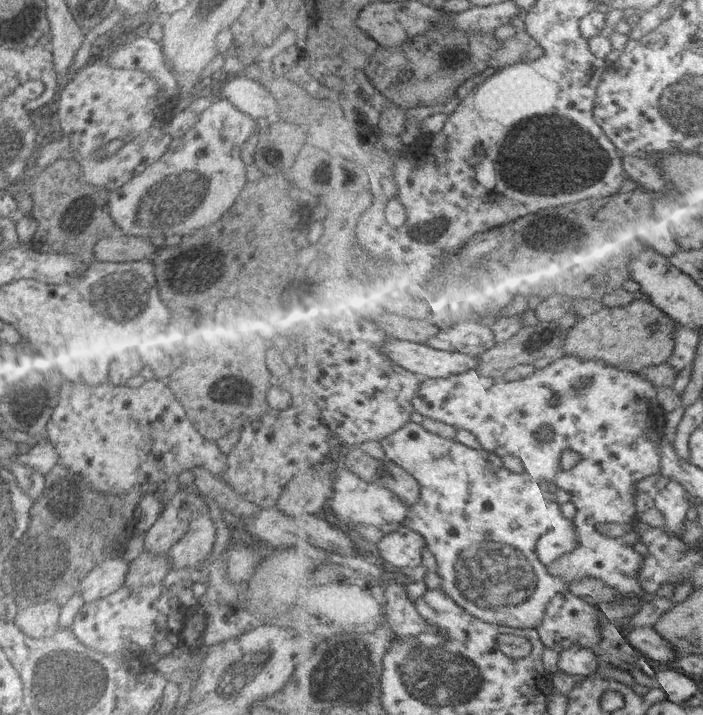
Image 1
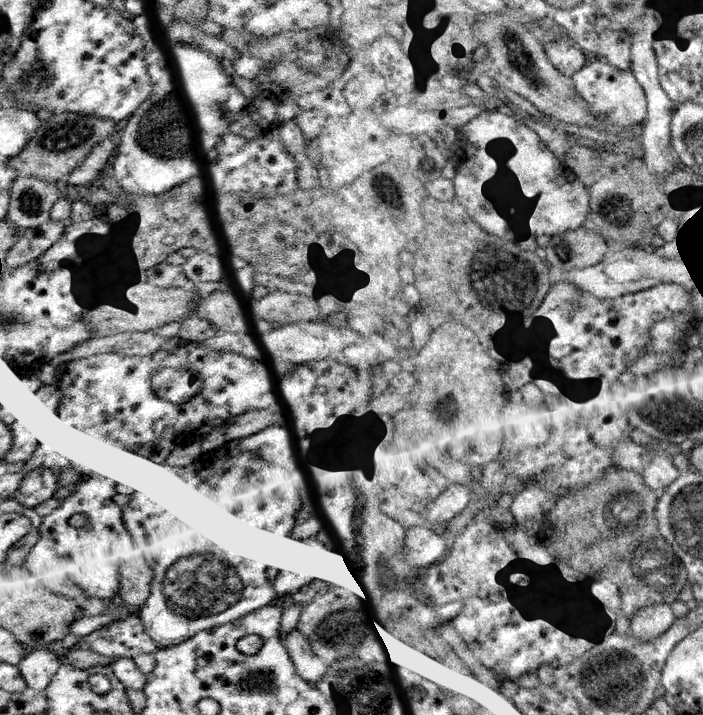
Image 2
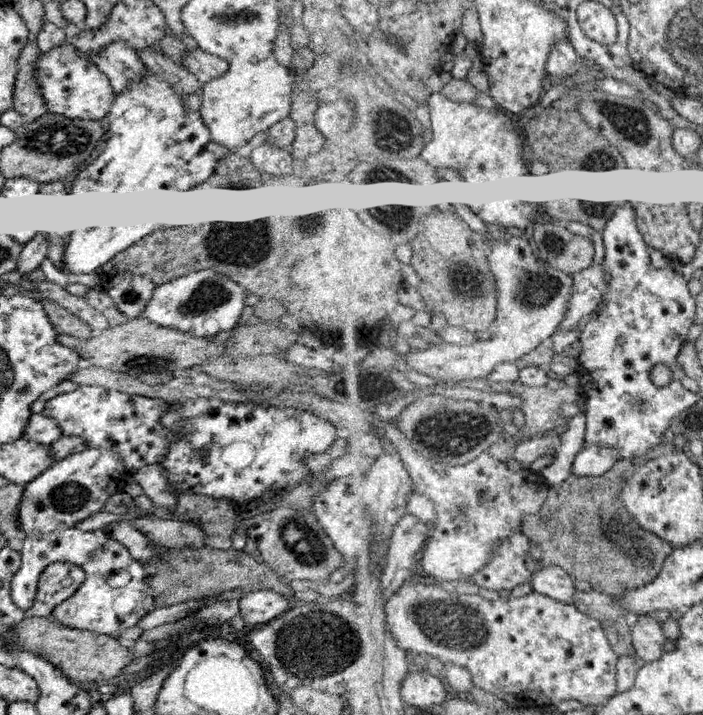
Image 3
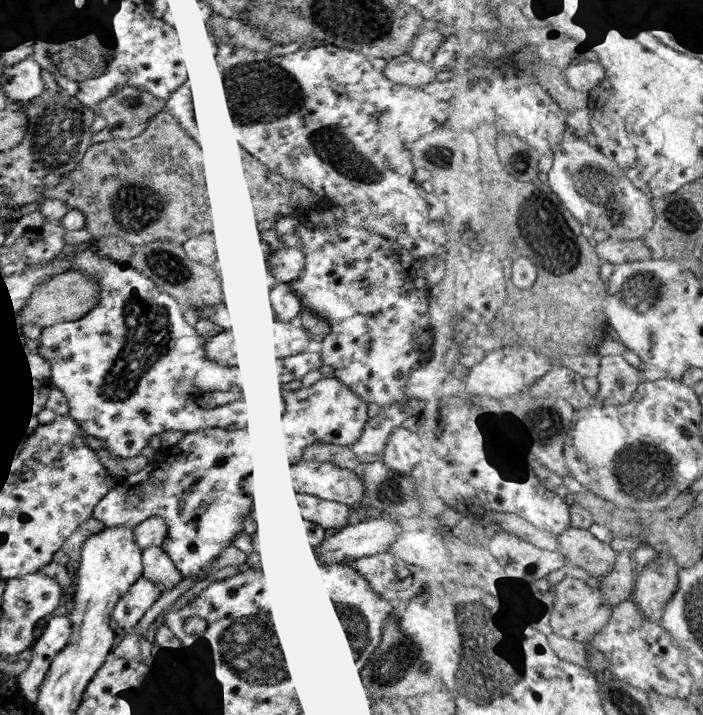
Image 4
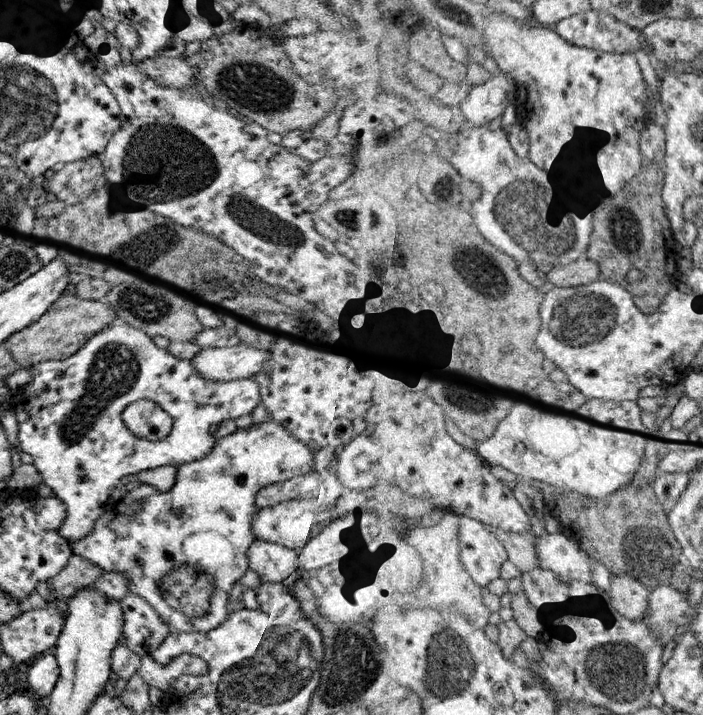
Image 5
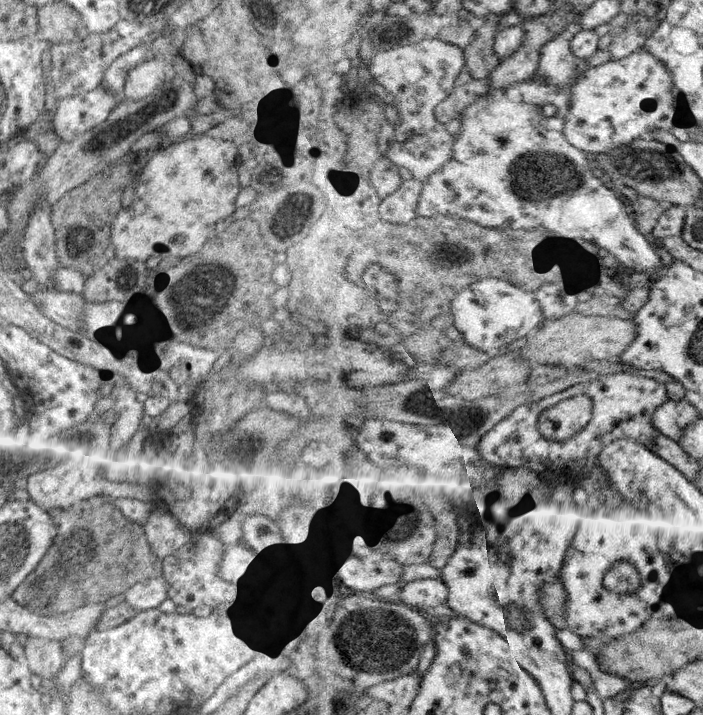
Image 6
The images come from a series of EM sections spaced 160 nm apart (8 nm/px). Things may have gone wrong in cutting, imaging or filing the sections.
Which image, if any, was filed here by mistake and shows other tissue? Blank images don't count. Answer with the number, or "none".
none

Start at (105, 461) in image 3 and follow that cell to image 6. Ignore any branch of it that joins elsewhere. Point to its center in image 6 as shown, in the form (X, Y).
(637, 472)

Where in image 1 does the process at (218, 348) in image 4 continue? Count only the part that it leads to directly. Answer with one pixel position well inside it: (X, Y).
(419, 359)

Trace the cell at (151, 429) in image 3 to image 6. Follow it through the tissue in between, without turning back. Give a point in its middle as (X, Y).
(623, 405)

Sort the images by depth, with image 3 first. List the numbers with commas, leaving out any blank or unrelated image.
3, 6, 2, 1, 5, 4

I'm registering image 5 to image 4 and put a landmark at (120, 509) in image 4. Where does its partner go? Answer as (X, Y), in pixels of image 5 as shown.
(96, 548)

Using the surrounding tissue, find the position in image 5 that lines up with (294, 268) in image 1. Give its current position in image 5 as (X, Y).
(412, 293)

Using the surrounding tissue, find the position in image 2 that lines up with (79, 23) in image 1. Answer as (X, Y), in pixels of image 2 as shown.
(627, 17)

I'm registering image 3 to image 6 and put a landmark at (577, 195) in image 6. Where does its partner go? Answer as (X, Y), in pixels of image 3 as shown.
(104, 170)

